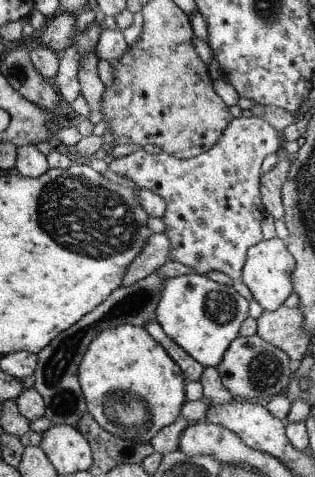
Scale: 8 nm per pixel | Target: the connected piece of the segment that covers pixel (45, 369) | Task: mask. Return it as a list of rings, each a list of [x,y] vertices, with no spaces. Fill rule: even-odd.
[[[153,271],[129,286],[117,287],[103,302],[89,310],[77,322],[71,324],[59,334],[56,334],[43,350],[37,354],[37,364],[33,372],[33,388],[37,394],[41,395],[45,412],[43,418],[47,418],[54,425],[75,426],[79,418],[86,413],[85,400],[81,394],[81,387],[77,382],[77,366],[87,350],[87,344],[103,330],[115,328],[121,324],[131,324],[131,326],[141,326],[149,320],[155,320],[155,306],[161,296],[165,278],[157,276]]]

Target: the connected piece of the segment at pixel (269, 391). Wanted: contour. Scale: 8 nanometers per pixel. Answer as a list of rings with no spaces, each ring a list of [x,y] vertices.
[[[257,335],[234,338],[223,352],[221,362],[215,366],[223,388],[237,398],[269,398],[282,394],[292,368],[287,355],[280,348],[267,344]]]

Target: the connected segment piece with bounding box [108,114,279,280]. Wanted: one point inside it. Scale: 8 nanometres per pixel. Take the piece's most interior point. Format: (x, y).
(213, 209)

